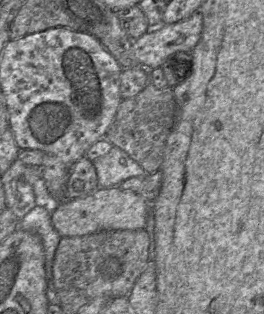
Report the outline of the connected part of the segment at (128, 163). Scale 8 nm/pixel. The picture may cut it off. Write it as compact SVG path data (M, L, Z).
M112 146L106 155L96 158L92 163L96 170L98 187L101 188L118 187L128 178L147 176L138 162L116 146Z

